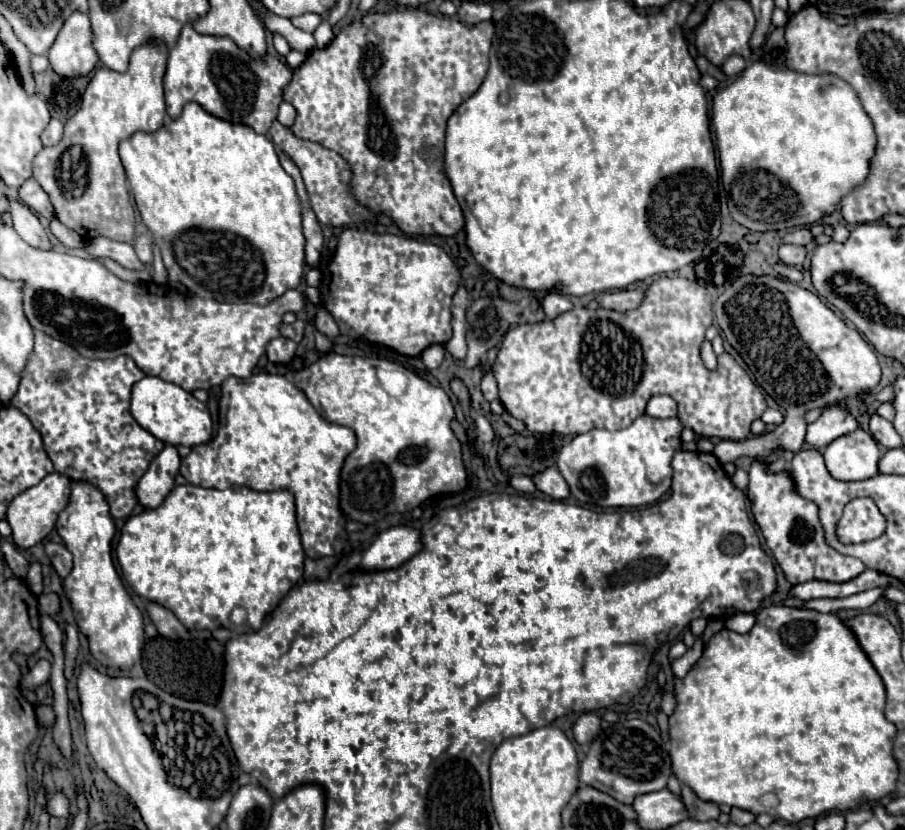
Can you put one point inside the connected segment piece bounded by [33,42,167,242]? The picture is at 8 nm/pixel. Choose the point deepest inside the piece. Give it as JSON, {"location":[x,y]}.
{"location":[83,177]}

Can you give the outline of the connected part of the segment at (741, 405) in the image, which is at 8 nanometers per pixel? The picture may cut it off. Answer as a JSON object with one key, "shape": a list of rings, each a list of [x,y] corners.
{"shape":[[[659,278],[645,290],[639,308],[629,312],[573,308],[559,314],[555,320],[521,324],[507,332],[493,362],[493,372],[499,384],[499,400],[505,410],[523,420],[527,430],[541,434],[581,434],[593,428],[621,430],[645,414],[645,404],[655,394],[667,394],[677,402],[679,422],[699,436],[717,436],[723,440],[745,440],[751,436],[751,422],[761,418],[767,402],[761,388],[749,374],[723,352],[717,368],[707,372],[699,358],[699,346],[705,330],[713,322],[711,294],[705,286],[687,278]]]}

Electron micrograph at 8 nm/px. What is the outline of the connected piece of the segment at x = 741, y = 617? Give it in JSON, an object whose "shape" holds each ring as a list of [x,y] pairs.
{"shape":[[[737,614],[737,616],[733,616],[733,618],[729,618],[729,620],[725,622],[725,626],[727,626],[729,630],[739,632],[739,634],[749,632],[749,630],[753,628],[753,624],[755,624],[755,614]]]}

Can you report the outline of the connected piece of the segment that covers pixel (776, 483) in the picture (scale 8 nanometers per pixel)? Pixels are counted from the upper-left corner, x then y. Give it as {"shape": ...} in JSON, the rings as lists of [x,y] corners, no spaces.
{"shape":[[[753,460],[749,470],[747,496],[751,502],[753,518],[759,524],[767,546],[771,548],[777,564],[791,584],[801,584],[813,578],[827,582],[847,582],[865,570],[859,558],[843,556],[835,548],[827,546],[825,530],[819,522],[817,504],[797,494],[795,482],[787,470],[773,474],[767,472],[767,464],[763,460]]]}

